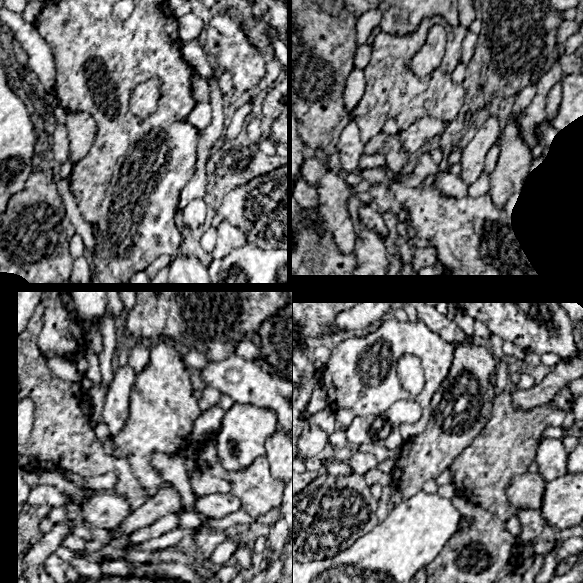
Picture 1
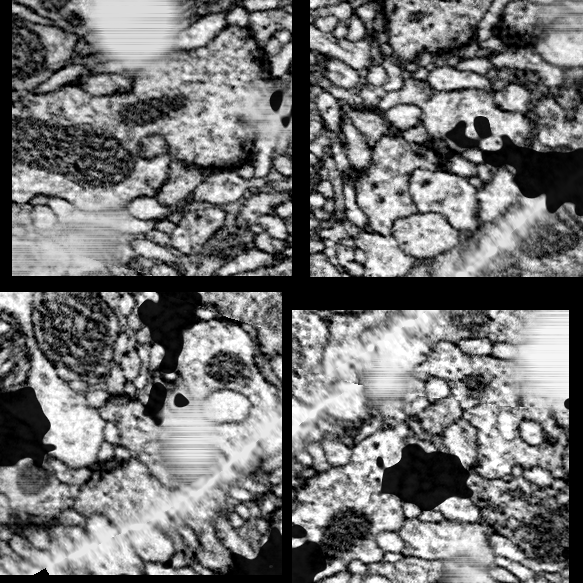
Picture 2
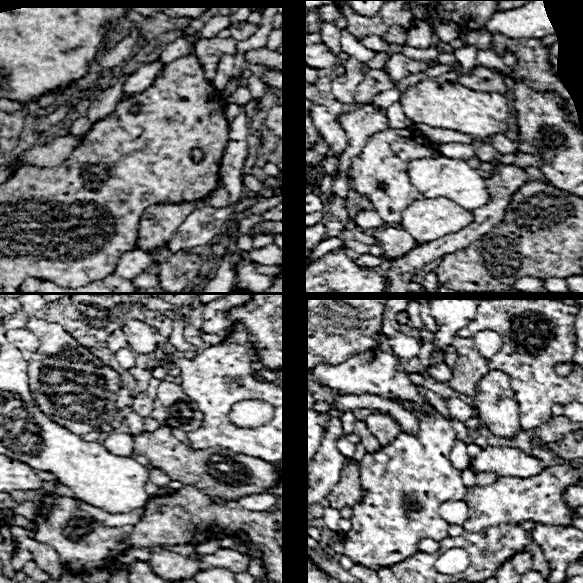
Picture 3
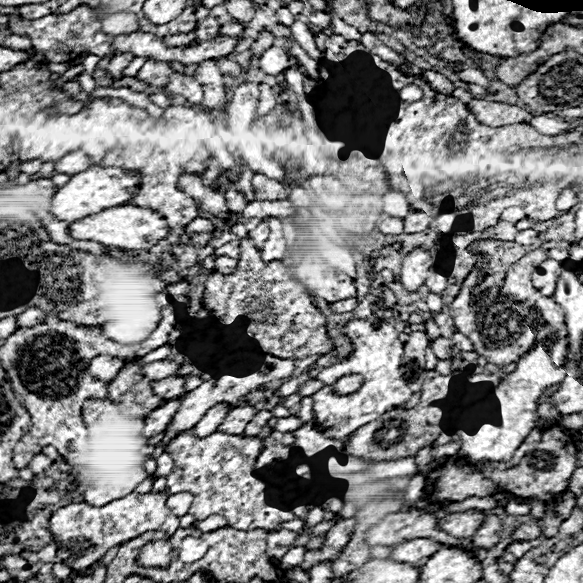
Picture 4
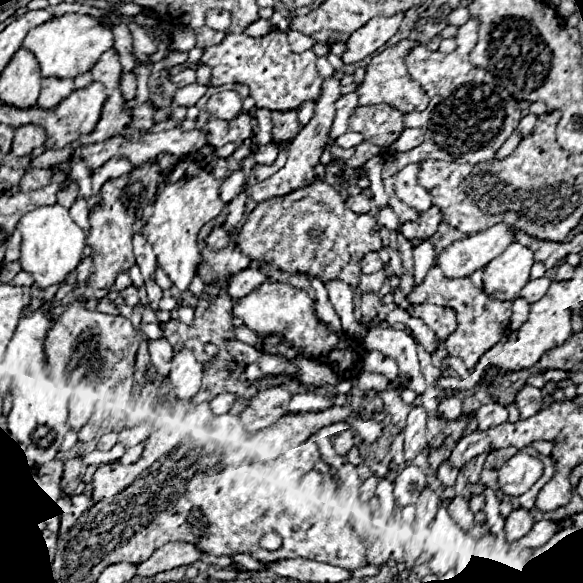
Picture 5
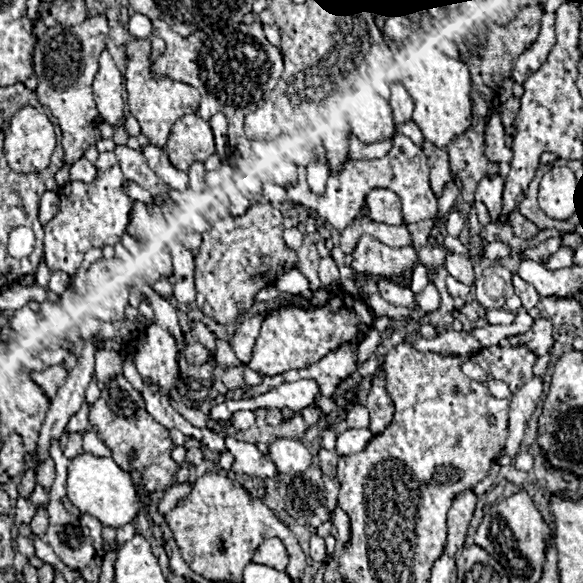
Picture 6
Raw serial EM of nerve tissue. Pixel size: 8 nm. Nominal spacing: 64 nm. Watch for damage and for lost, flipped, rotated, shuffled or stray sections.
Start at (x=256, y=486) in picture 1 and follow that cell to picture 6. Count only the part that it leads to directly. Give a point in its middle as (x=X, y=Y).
(x=403, y=168)

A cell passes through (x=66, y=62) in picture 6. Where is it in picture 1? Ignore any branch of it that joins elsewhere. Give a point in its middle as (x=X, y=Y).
(x=508, y=176)

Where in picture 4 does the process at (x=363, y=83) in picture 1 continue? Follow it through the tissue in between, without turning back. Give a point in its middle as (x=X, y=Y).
(x=32, y=317)

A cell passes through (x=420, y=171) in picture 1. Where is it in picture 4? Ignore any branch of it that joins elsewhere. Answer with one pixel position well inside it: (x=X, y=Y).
(x=156, y=423)

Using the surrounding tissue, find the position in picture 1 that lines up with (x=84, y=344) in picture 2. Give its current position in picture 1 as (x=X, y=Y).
(x=342, y=512)

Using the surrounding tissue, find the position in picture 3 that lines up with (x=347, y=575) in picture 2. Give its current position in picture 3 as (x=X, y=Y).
(x=423, y=557)

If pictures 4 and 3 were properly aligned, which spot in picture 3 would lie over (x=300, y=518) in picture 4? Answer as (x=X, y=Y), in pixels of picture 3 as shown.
(x=340, y=550)

